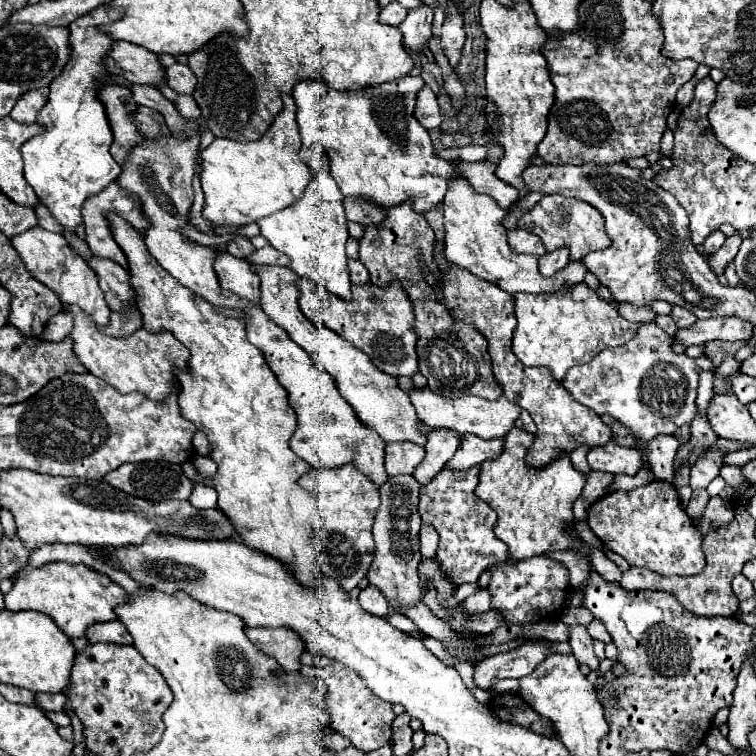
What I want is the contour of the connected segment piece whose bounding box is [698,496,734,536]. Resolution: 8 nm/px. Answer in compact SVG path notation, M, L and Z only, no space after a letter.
M714 496L710 498L706 506L702 522L698 525L698 530L704 536L710 531L728 524L732 519L734 519L732 506L721 497Z

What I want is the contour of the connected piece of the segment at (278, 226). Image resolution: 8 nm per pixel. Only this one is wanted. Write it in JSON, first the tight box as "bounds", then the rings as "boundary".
{"bounds":[258,153,352,301],"boundary":[[[316,153],[308,165],[314,171],[314,177],[306,185],[302,199],[296,205],[290,205],[278,213],[260,219],[258,227],[268,243],[290,259],[288,269],[292,269],[298,277],[312,279],[316,285],[328,289],[332,295],[350,301],[352,295],[346,265],[348,229],[342,203],[344,195],[340,195],[340,189],[330,175],[330,161],[324,153]]]}

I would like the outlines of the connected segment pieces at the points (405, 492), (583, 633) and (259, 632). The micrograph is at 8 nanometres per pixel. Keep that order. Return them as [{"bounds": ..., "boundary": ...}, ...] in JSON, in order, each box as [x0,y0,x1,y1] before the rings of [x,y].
[{"bounds":[368,475,424,609],"boundary":[[[396,475],[388,479],[388,485],[380,489],[382,503],[378,507],[378,515],[374,521],[374,541],[376,541],[376,555],[368,569],[368,583],[378,587],[386,597],[392,609],[406,609],[414,607],[422,601],[424,591],[418,577],[418,563],[420,557],[420,539],[418,531],[422,527],[420,515],[416,515],[418,503],[418,489],[416,481],[410,481],[410,475]]]},{"bounds":[570,625,598,671],"boundary":[[[576,625],[576,627],[570,627],[572,635],[570,635],[570,647],[572,647],[572,653],[574,657],[578,659],[578,663],[584,663],[588,665],[592,671],[598,671],[598,659],[592,651],[592,637],[588,635],[586,627],[584,625]]]},{"bounds":[246,627,304,673],"boundary":[[[246,627],[248,639],[266,655],[274,657],[286,673],[300,671],[300,655],[304,641],[288,627]]]}]

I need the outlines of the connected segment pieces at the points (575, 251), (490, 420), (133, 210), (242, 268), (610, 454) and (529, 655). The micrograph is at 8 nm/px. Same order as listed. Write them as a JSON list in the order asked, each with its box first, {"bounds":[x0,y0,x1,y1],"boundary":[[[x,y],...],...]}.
[{"bounds":[520,195,610,261],"boundary":[[[544,195],[538,205],[534,205],[522,219],[520,229],[538,235],[546,251],[556,251],[560,247],[570,249],[570,261],[582,261],[584,255],[610,247],[610,239],[604,231],[604,217],[590,203],[570,201],[560,195]]]},{"bounds":[410,387,522,439],"boundary":[[[428,387],[426,389],[412,389],[410,391],[410,401],[416,407],[416,413],[420,415],[420,421],[424,421],[426,425],[430,425],[434,429],[448,427],[452,431],[458,431],[460,435],[472,433],[480,439],[504,437],[514,427],[514,421],[522,413],[522,409],[516,403],[510,403],[506,397],[498,397],[494,401],[480,399],[480,397],[474,397],[474,395],[464,395],[460,399],[448,399],[448,397],[436,395]]]},{"bounds":[82,181,150,269],"boundary":[[[112,181],[104,191],[96,193],[96,195],[92,195],[88,201],[84,201],[82,217],[84,217],[84,223],[86,223],[86,243],[88,243],[90,251],[92,251],[96,257],[112,259],[112,261],[116,261],[118,265],[122,265],[124,269],[129,269],[125,254],[122,253],[122,249],[118,247],[118,243],[114,241],[114,237],[110,235],[110,223],[108,223],[108,219],[106,219],[108,213],[116,213],[116,215],[124,217],[136,231],[146,231],[150,223],[148,223],[148,219],[146,219],[146,215],[144,215],[144,211],[142,211],[140,199],[138,199],[134,193],[122,189],[116,181]]]},{"bounds":[214,251,260,303],"boundary":[[[226,251],[216,253],[214,273],[216,273],[218,281],[220,281],[220,287],[240,295],[242,299],[258,303],[260,277],[250,269],[248,261],[236,259]]]},{"bounds":[588,443,642,475],"boundary":[[[608,443],[604,447],[594,447],[588,451],[588,463],[592,471],[608,471],[614,475],[636,475],[642,465],[642,453],[618,443]]]},{"bounds":[474,641,550,691],"boundary":[[[530,641],[508,653],[498,653],[482,659],[474,665],[474,685],[484,691],[492,691],[500,679],[520,679],[530,675],[550,653],[548,643]]]}]

